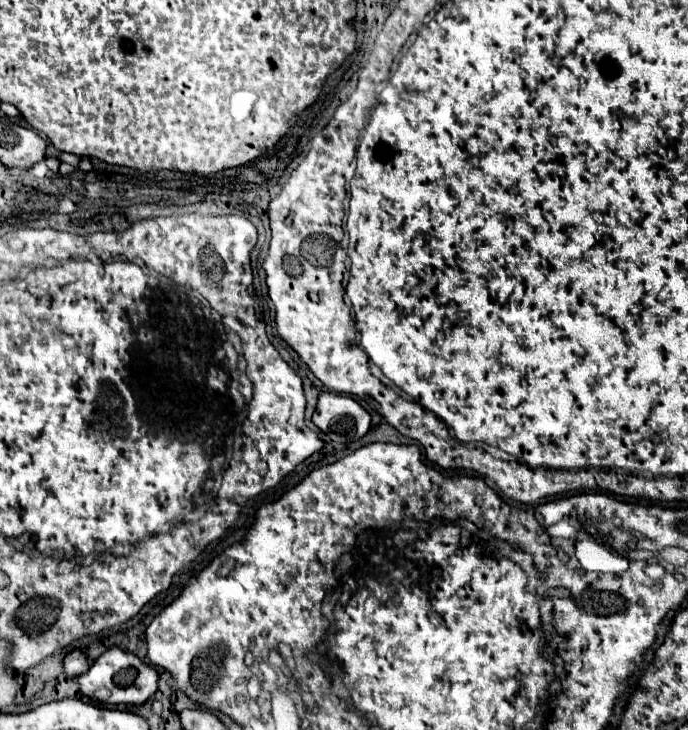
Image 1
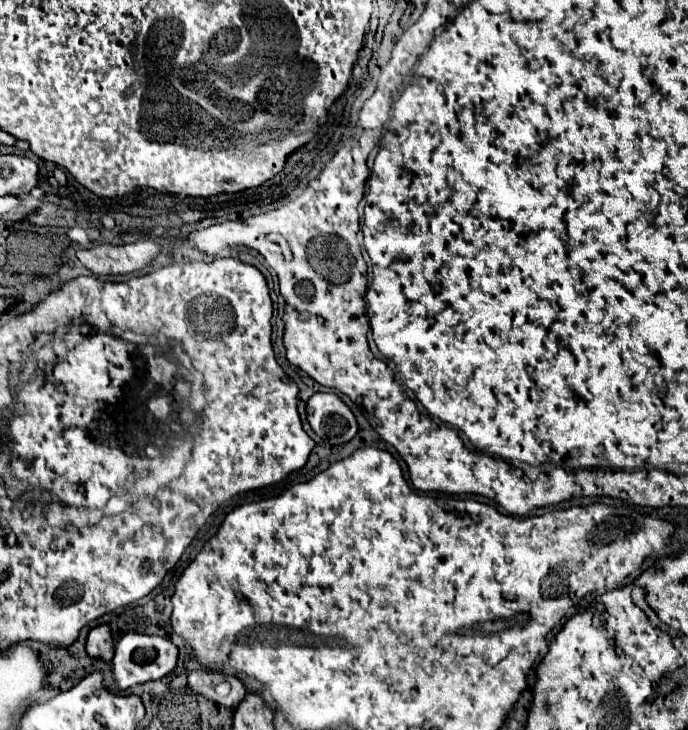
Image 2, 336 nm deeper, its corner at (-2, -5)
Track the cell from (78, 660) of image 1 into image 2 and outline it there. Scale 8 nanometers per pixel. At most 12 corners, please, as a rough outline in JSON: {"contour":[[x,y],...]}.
{"contour":[[107,625],[89,631],[85,651],[105,663],[113,659]]}

